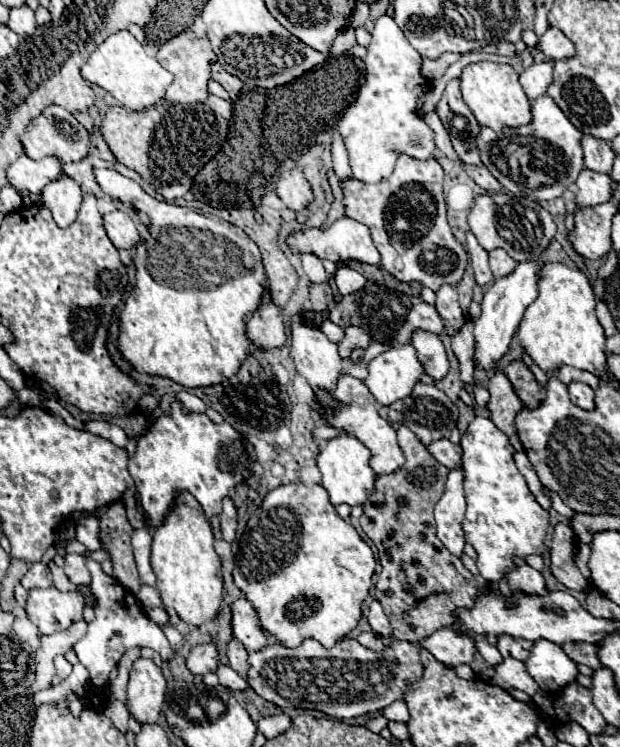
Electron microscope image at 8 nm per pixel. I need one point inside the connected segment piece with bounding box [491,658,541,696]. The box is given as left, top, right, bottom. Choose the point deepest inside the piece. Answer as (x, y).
(511, 673)

